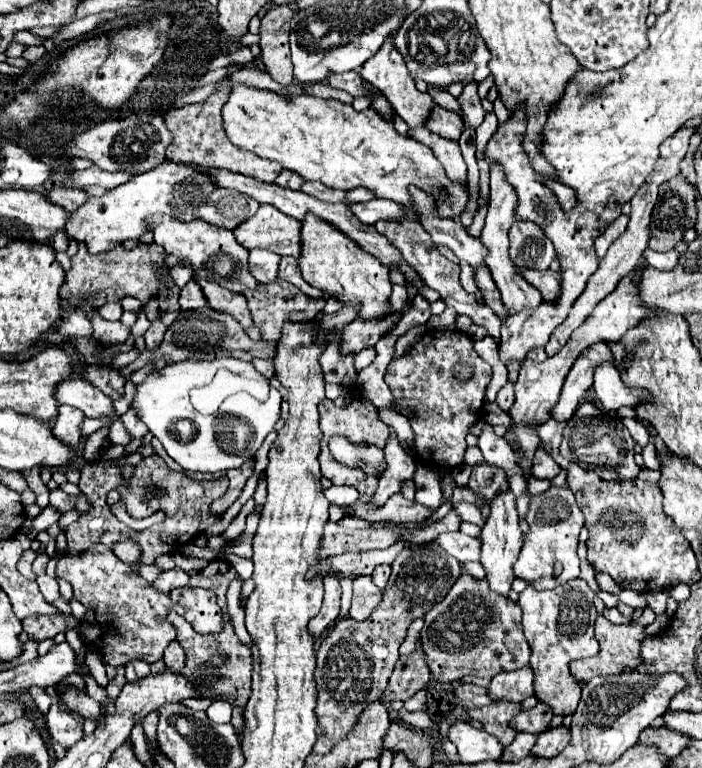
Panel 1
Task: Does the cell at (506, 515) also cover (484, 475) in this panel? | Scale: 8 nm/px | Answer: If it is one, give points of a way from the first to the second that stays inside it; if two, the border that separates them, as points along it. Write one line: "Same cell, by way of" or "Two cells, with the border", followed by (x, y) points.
Two cells, with the border (485, 520), (487, 520), (490, 517), (490, 512), (493, 507), (494, 498), (497, 498), (498, 494), (509, 493), (510, 491)

